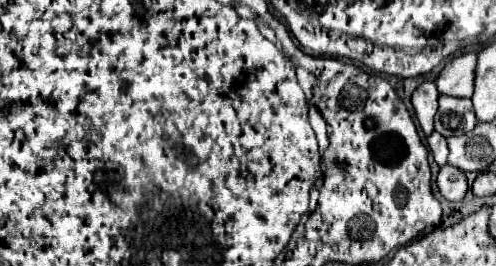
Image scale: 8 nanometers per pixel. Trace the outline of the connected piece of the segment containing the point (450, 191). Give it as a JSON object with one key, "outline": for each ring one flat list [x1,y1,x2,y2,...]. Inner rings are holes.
{"outline":[[445,165,445,167,439,169,437,187,439,187,439,191,441,191,441,195,445,199,461,201,465,197,465,193,467,193,467,177,457,167]]}

